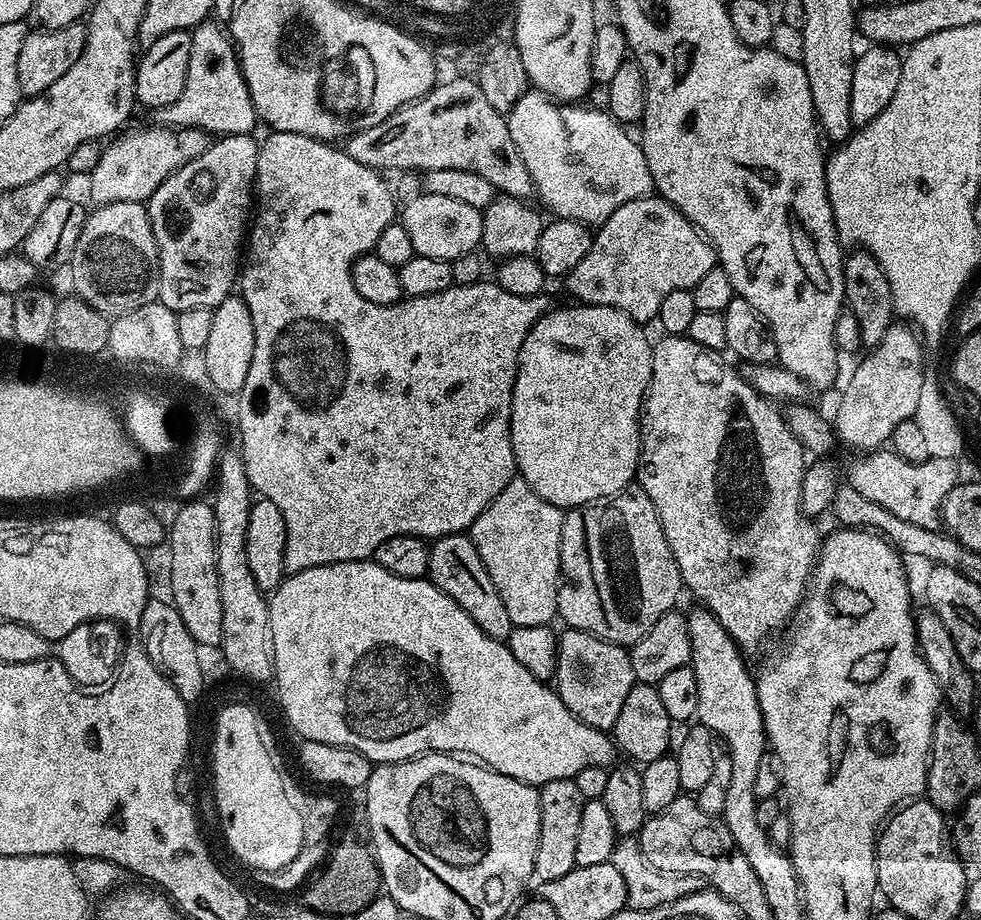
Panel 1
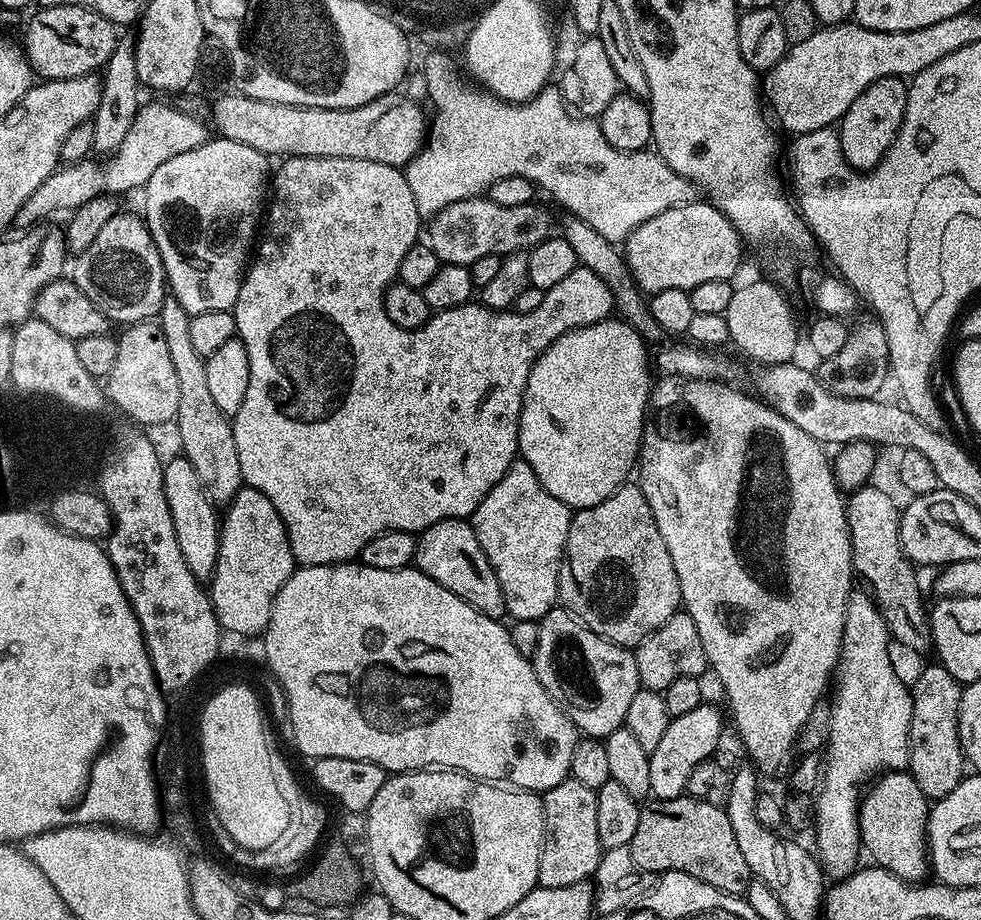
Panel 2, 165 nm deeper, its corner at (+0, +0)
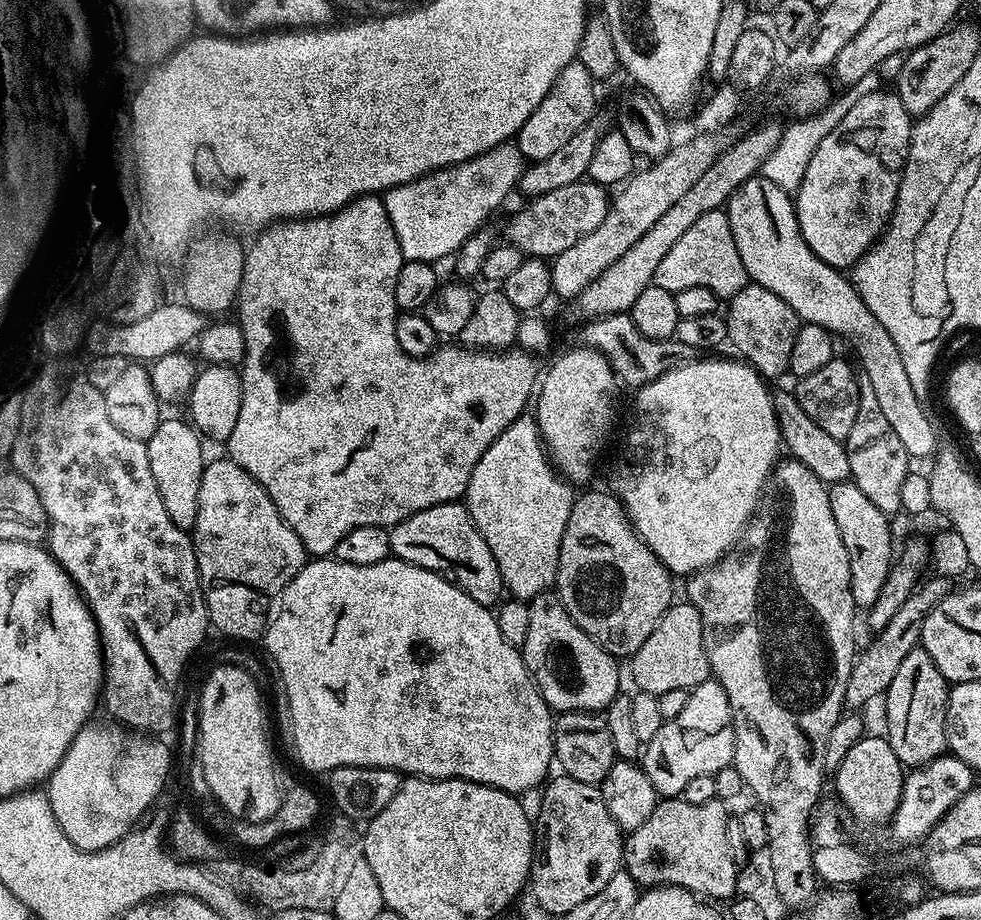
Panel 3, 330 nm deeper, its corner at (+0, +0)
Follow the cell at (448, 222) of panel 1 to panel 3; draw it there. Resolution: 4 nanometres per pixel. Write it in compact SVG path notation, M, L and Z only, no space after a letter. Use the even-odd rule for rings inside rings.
M585 178L570 186L561 186L559 190L550 190L550 194L535 197L527 204L529 205L509 222L507 243L522 250L528 258L554 258L562 254L562 250L570 250L570 246L574 246L574 242L581 238L586 238L586 234L594 234L594 230L602 226L602 218L606 218L610 205L610 192L605 185L594 184L591 179Z

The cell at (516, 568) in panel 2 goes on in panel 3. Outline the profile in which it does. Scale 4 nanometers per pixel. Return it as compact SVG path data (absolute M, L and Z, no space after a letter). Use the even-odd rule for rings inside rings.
M525 414L510 422L510 426L506 426L506 430L488 447L486 454L482 454L478 466L474 466L474 474L470 474L462 503L474 526L478 526L482 538L486 538L486 546L490 546L490 554L494 554L494 562L498 562L509 597L527 602L555 585L562 534L566 534L573 499L573 485L554 467L550 453L540 438L540 427L531 415Z

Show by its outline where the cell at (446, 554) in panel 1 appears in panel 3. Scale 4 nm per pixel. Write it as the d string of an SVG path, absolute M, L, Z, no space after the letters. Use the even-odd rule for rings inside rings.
M463 503L430 506L392 525L390 546L395 559L405 560L414 566L437 572L439 576L445 576L451 584L470 594L470 598L474 598L474 602L482 606L492 608L499 605L505 595L506 589L498 570L498 562L494 562L494 554L490 554L486 538L482 538L478 526L474 526Z

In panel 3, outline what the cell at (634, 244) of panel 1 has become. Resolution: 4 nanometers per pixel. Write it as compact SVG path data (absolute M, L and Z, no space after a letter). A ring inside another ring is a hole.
M727 211L702 214L702 218L670 246L666 258L658 262L654 283L671 292L687 290L689 286L706 286L706 290L714 290L721 298L731 298L746 287L750 281L746 266L742 266L742 254L738 254L738 246L734 246L734 234L730 234Z

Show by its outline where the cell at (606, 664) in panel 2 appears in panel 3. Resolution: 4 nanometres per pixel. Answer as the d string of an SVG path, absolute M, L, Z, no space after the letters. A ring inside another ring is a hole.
M555 591L538 594L533 600L527 601L527 606L530 610L530 626L522 655L536 689L549 708L557 713L603 713L621 691L617 657L610 655L597 640L592 640L576 625Z

